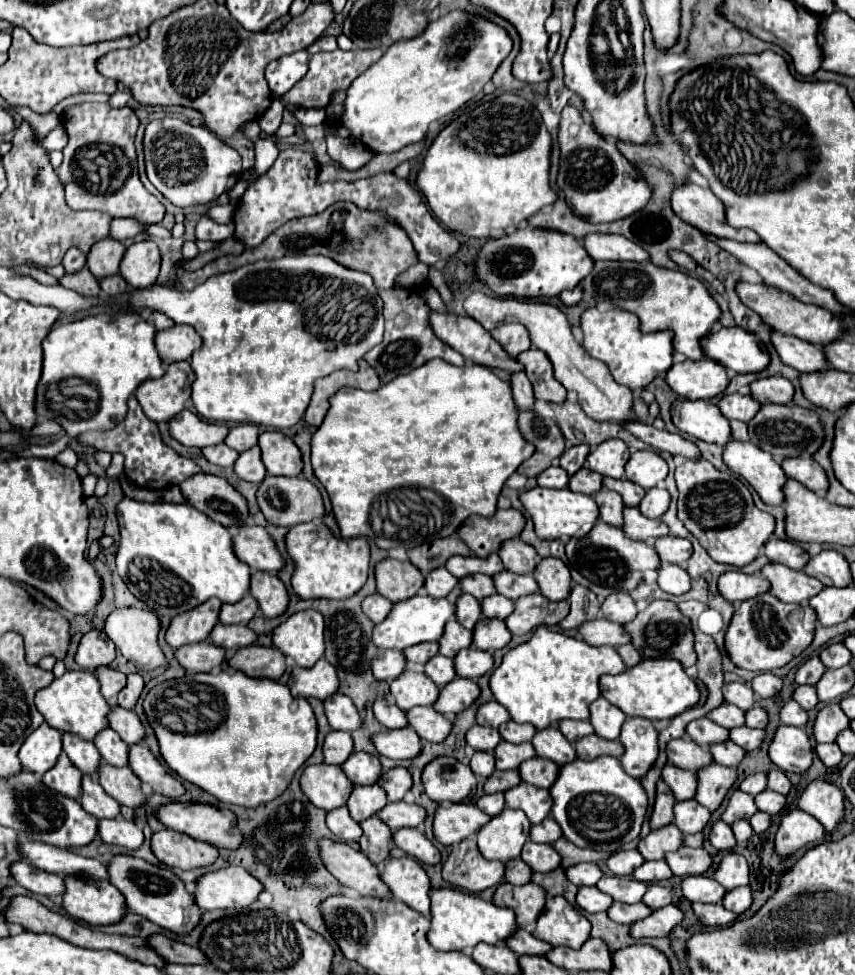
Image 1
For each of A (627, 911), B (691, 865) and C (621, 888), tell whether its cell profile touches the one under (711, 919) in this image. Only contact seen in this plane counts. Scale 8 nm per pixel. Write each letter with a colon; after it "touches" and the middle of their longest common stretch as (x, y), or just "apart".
A: apart
B: apart
C: apart

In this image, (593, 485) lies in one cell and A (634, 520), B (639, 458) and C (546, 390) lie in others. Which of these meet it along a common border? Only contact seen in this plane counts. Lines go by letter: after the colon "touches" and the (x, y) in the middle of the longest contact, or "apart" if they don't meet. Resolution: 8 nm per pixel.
A: apart
B: apart
C: apart

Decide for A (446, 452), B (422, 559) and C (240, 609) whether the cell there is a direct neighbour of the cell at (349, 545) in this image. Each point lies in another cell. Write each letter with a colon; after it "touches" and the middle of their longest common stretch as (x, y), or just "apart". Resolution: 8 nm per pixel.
A: touches (356, 537)
B: apart
C: apart

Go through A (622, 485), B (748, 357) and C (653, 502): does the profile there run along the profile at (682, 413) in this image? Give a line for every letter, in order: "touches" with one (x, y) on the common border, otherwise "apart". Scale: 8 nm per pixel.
A: apart
B: apart
C: apart

